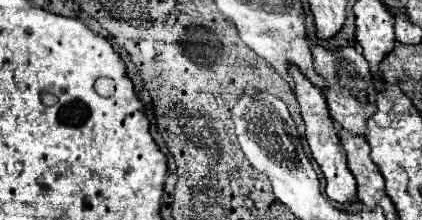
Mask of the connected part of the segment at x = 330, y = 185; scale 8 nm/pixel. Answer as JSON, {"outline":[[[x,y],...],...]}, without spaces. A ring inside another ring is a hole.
{"outline":[[[289,66],[289,76],[293,78],[293,94],[301,106],[301,116],[305,120],[305,138],[309,142],[309,148],[311,148],[311,156],[313,160],[319,164],[323,176],[325,176],[325,194],[335,200],[335,202],[347,202],[347,200],[355,200],[355,178],[353,174],[347,170],[347,164],[345,164],[345,150],[343,150],[343,144],[339,140],[339,134],[337,134],[337,128],[329,116],[329,110],[327,110],[327,102],[321,94],[321,90],[317,86],[313,86],[309,82],[309,78],[305,78],[301,74],[301,70],[297,70],[297,66]]]}

